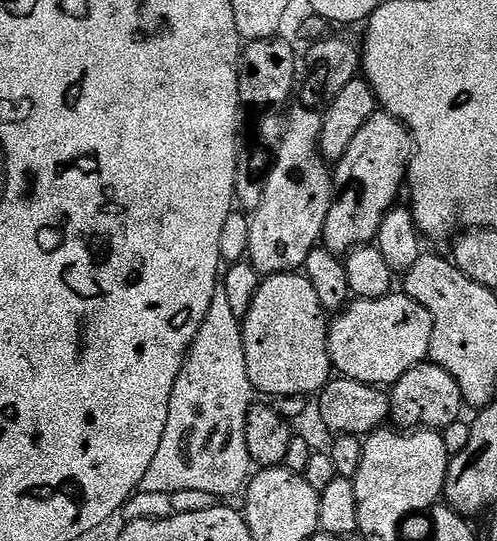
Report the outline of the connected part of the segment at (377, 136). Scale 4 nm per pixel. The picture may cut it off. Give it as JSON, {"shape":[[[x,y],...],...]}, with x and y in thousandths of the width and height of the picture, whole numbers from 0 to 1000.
{"shape":[[[759,201],[722,246],[698,270],[698,279],[686,296],[674,301],[674,353],[670,377],[658,394],[650,455],[672,468],[700,468],[718,457],[748,451],[759,438],[763,416],[771,416],[771,401],[801,373],[799,359],[811,353],[819,338],[823,299],[831,294],[831,257],[823,238],[779,207]]]}

